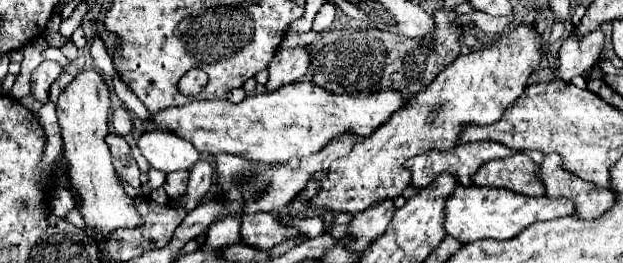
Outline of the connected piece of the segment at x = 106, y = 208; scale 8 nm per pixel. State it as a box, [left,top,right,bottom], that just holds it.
[57,69,143,241]

